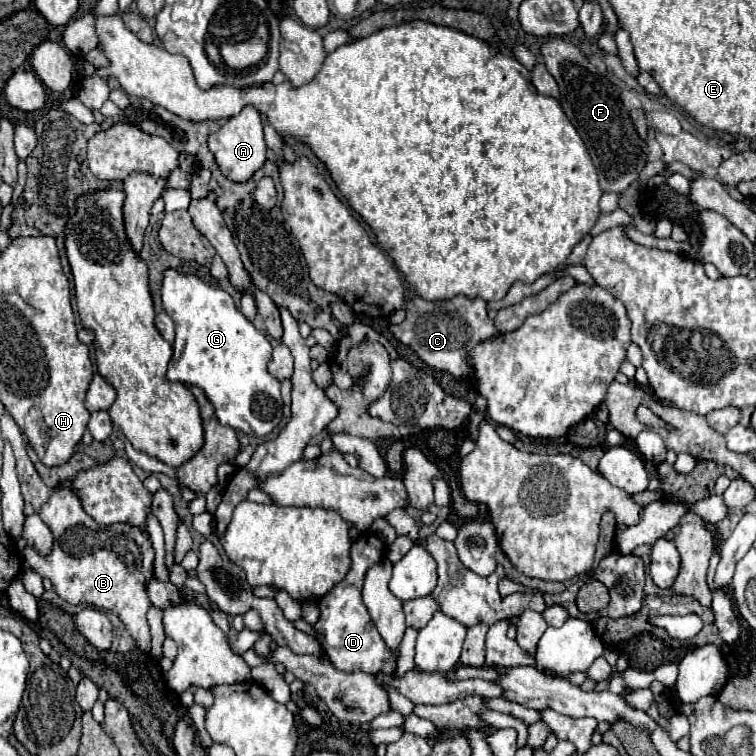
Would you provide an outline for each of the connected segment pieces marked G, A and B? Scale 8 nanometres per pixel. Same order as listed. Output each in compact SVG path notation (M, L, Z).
M174 269L164 271L162 305L176 325L176 341L172 345L174 355L168 365L168 379L200 387L208 397L208 401L214 405L214 413L222 425L228 425L250 437L264 437L272 433L282 421L282 397L280 397L280 381L272 377L266 369L272 355L272 345L266 339L266 335L258 331L234 307L234 301L226 291L204 283L194 275L178 273Z
M248 105L238 115L226 119L226 123L216 133L210 135L208 147L214 153L216 163L224 177L228 177L230 181L240 181L240 183L248 181L262 167L262 163L266 161L266 153L268 153L268 147L264 141L264 131L262 131L260 111L252 105Z
M56 487L54 493L50 495L50 499L42 505L40 517L54 535L54 551L48 557L40 557L40 555L36 555L34 549L24 549L22 551L22 567L34 569L40 577L48 577L52 581L56 593L62 599L66 599L68 603L96 605L98 609L116 613L122 619L122 623L126 625L126 629L130 631L130 635L136 639L138 647L142 651L150 651L150 629L148 629L148 621L146 621L150 599L144 593L144 587L154 571L154 549L152 549L148 535L140 527L134 527L128 523L118 523L118 525L108 525L108 527L98 525L92 517L88 517L88 513L84 513L80 499L76 497L74 489L70 489L70 487Z

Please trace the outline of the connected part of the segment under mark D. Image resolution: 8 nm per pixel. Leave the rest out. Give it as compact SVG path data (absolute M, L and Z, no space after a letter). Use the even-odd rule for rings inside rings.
M368 531L368 535L360 535L352 543L352 551L350 551L352 567L350 567L348 575L330 593L326 593L318 603L320 619L314 625L314 629L318 633L318 641L326 653L326 659L332 661L332 665L340 671L346 671L346 673L364 671L364 673L372 673L372 675L378 671L384 671L384 673L396 671L396 655L384 645L382 637L378 635L376 627L372 625L372 619L362 601L364 577L366 577L368 569L372 565L376 565L376 561L384 559L384 553L386 553L386 543L376 533Z

